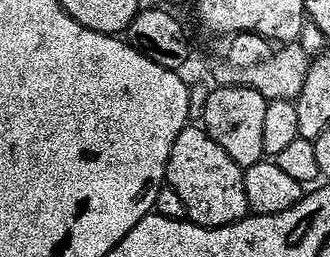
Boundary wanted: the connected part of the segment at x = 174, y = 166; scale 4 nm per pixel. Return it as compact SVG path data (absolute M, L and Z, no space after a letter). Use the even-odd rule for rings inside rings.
M189 126L178 134L178 142L170 150L166 184L182 198L191 223L203 228L221 228L237 224L249 215L244 174L245 169L238 167L203 127Z

